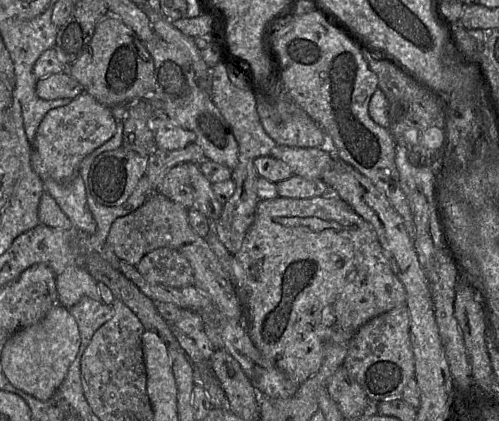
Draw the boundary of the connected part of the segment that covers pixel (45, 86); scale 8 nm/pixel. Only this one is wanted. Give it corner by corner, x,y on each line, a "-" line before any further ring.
67,70
39,78
36,83
37,95
45,100
73,99
83,91
82,85

